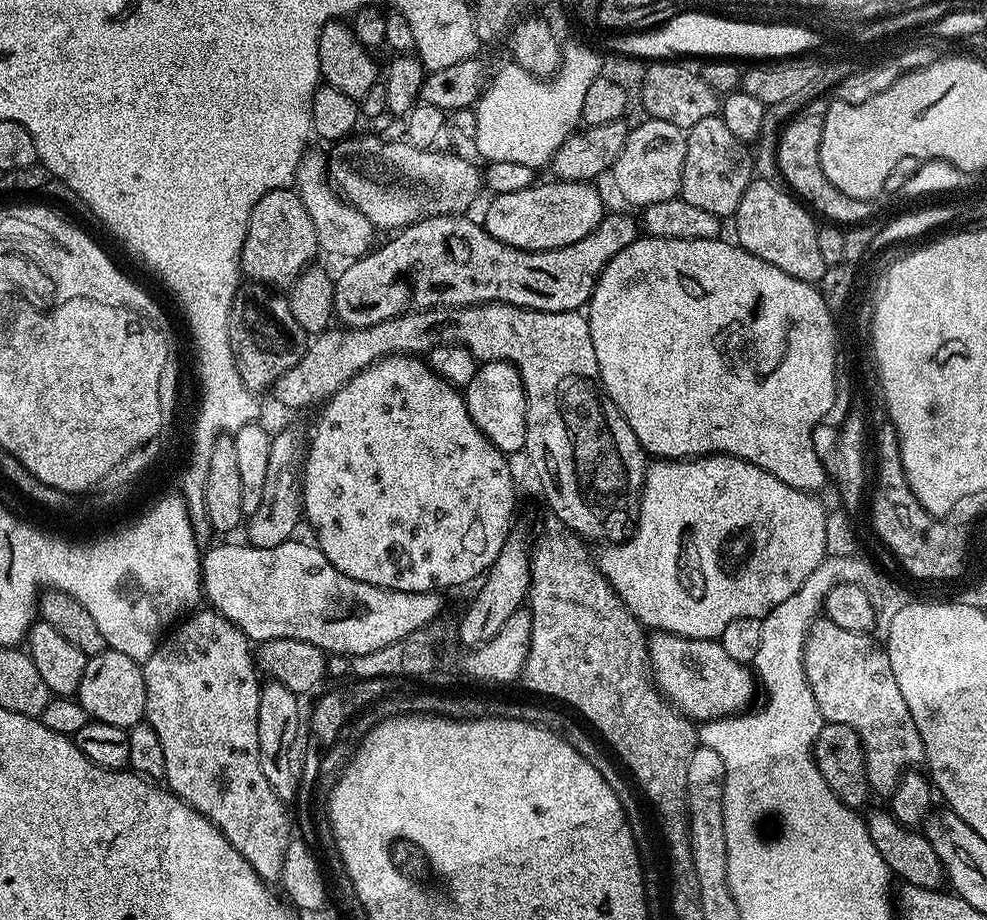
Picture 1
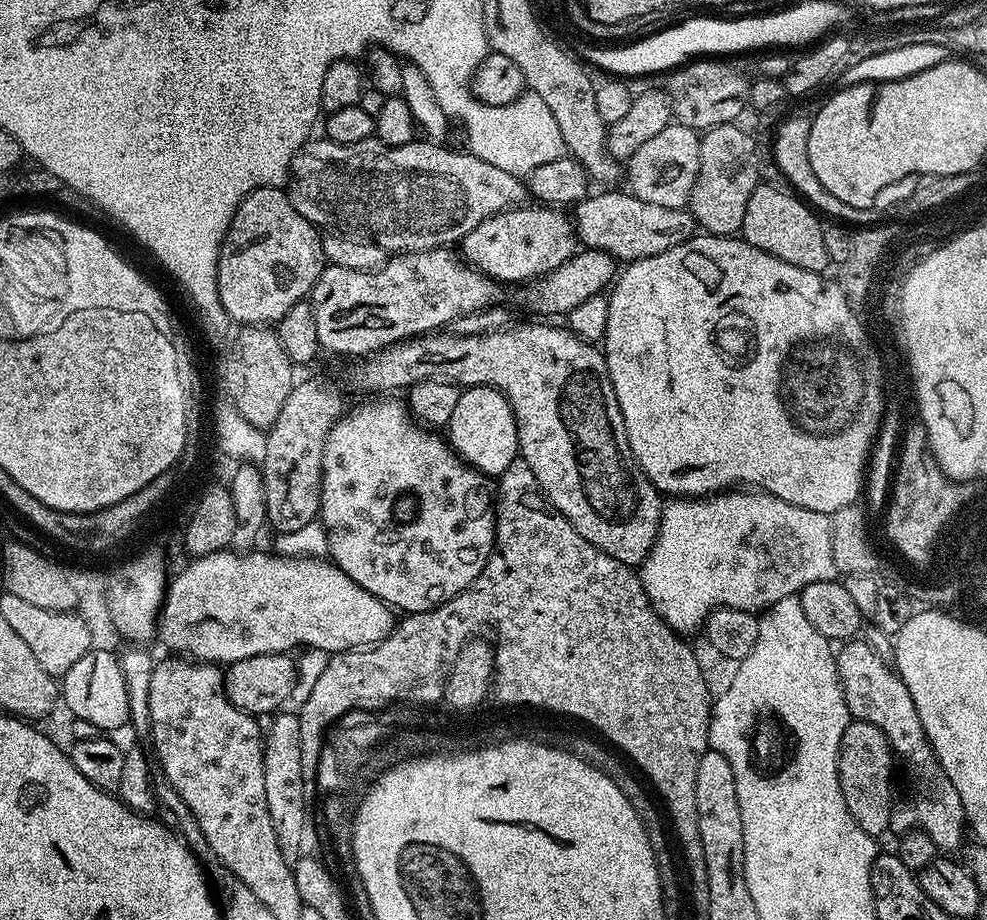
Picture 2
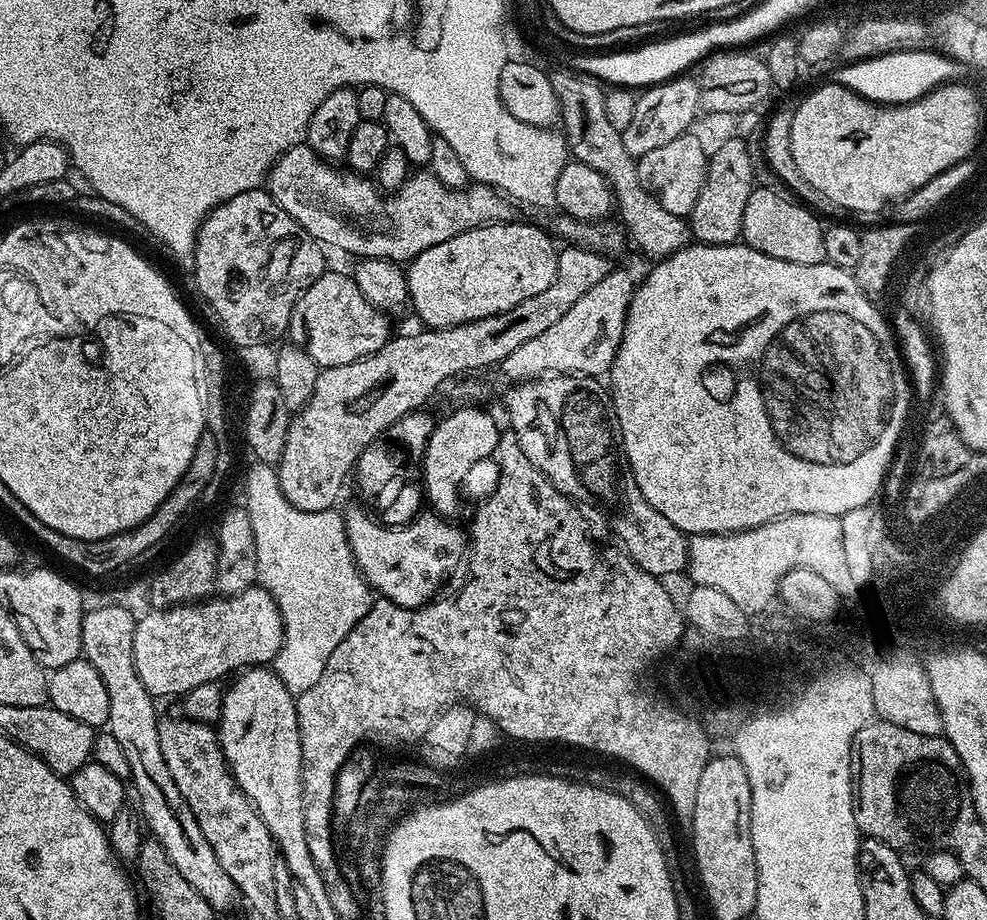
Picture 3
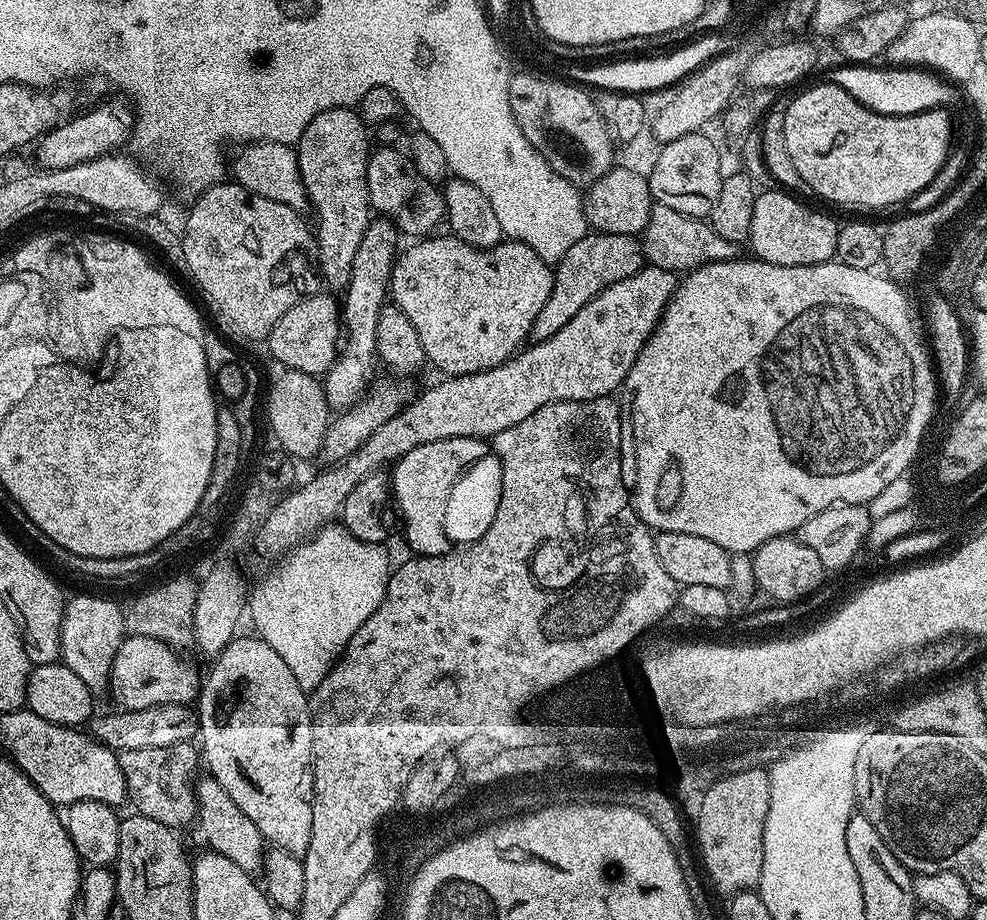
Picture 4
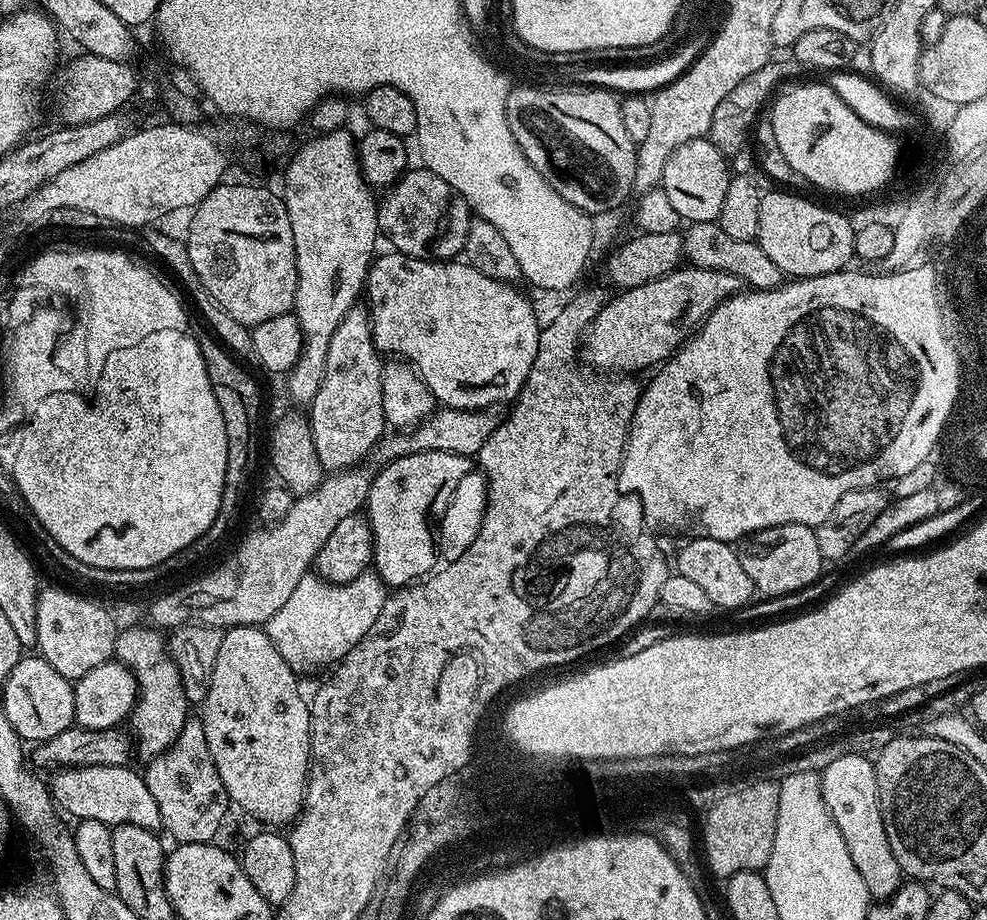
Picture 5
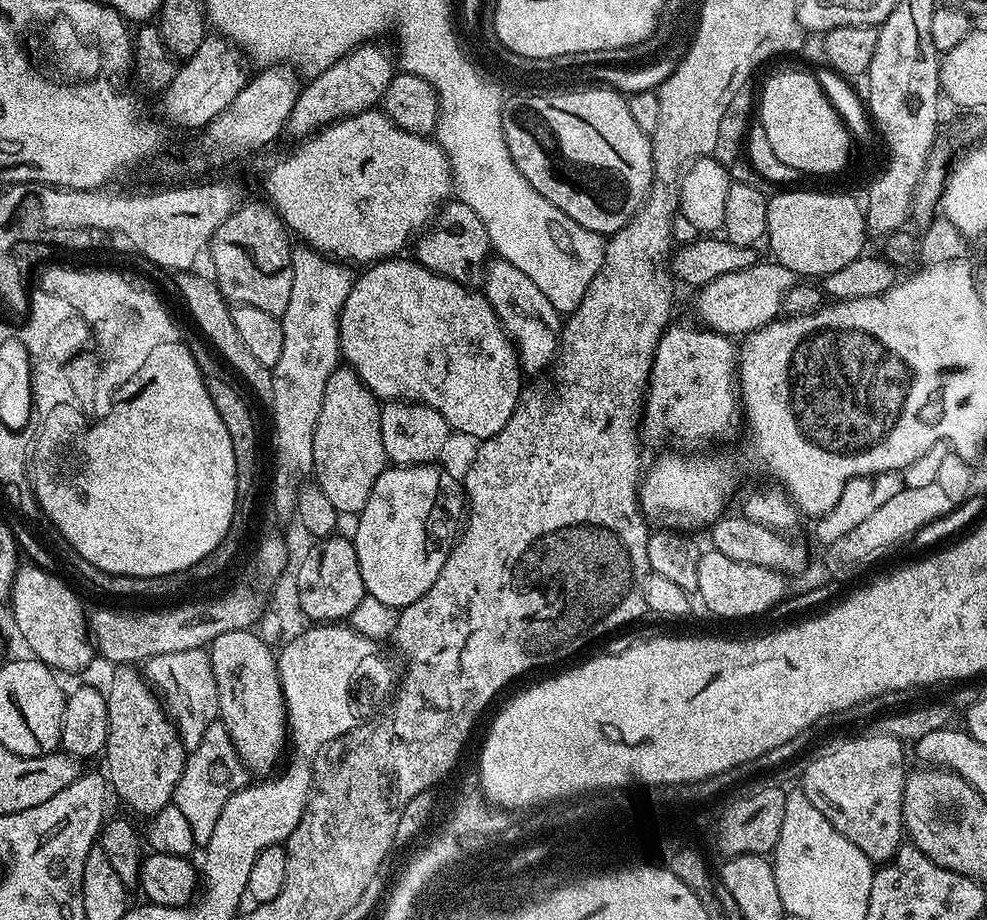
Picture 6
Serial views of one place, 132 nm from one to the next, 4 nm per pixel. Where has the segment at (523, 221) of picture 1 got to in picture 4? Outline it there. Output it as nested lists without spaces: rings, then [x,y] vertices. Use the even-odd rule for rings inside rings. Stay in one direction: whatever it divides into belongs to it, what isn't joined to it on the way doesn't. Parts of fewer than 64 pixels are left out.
[[[436,234],[431,238],[424,238],[419,242],[409,243],[412,245],[405,252],[403,249],[399,253],[398,259],[392,266],[391,303],[400,308],[402,314],[406,314],[406,318],[410,318],[410,326],[414,326],[414,330],[418,330],[418,338],[422,342],[422,350],[427,363],[429,365],[433,364],[436,368],[441,368],[444,371],[441,373],[445,377],[465,376],[466,374],[482,372],[487,368],[493,368],[502,362],[511,360],[517,352],[521,351],[522,345],[529,339],[534,322],[538,318],[538,310],[542,310],[542,306],[546,306],[546,298],[550,298],[550,290],[552,289],[554,279],[553,265],[547,264],[542,258],[538,258],[538,254],[534,254],[534,250],[530,250],[530,246],[526,246],[517,240],[505,239],[503,242],[495,244],[492,248],[471,248],[470,245],[462,242],[454,235],[440,235]]]

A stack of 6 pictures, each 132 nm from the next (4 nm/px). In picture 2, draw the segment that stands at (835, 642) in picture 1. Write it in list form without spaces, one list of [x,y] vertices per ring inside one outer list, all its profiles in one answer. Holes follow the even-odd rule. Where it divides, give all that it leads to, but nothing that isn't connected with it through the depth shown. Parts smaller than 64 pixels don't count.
[[[853,638],[841,648],[844,649],[836,652],[836,669],[849,713],[857,720],[870,722],[870,726],[878,726],[878,730],[886,734],[888,747],[899,759],[900,756],[904,759],[905,766],[912,771],[912,776],[920,787],[920,793],[909,804],[904,804],[901,808],[900,805],[893,807],[891,831],[903,834],[909,830],[923,830],[930,834],[937,849],[958,847],[964,832],[966,836],[965,825],[961,823],[962,798],[958,798],[958,790],[954,790],[954,782],[946,778],[936,751],[932,749],[922,730],[922,718],[918,718],[918,710],[914,710],[914,698],[910,698],[910,690],[906,690],[889,661],[863,639]]]

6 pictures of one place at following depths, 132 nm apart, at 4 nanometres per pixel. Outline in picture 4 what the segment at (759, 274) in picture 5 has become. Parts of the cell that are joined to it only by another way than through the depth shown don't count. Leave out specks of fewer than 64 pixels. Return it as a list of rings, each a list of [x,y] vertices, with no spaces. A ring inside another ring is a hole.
[[[658,203],[652,205],[652,213],[642,233],[642,243],[647,263],[658,266],[662,270],[670,270],[673,274],[687,274],[693,272],[695,268],[701,268],[704,264],[735,260],[738,256],[737,244],[722,238],[720,234],[712,229],[712,225],[707,219],[683,216],[678,214],[678,210],[670,210],[670,206],[662,206]]]

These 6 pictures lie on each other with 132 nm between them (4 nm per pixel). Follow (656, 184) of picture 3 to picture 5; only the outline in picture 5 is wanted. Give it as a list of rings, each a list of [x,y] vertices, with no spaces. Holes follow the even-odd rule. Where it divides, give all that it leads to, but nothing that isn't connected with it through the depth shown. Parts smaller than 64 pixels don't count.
[[[708,138],[682,142],[666,162],[662,170],[659,187],[663,188],[670,206],[679,214],[681,221],[697,224],[698,222],[716,222],[720,219],[722,202],[726,199],[726,186],[730,179],[730,164],[711,144]]]

